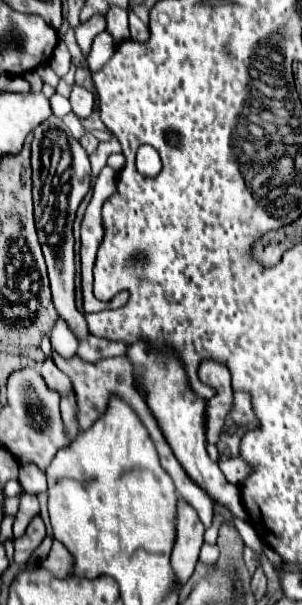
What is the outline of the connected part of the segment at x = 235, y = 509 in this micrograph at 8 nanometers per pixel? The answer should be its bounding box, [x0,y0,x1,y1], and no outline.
[126,342,246,520]

